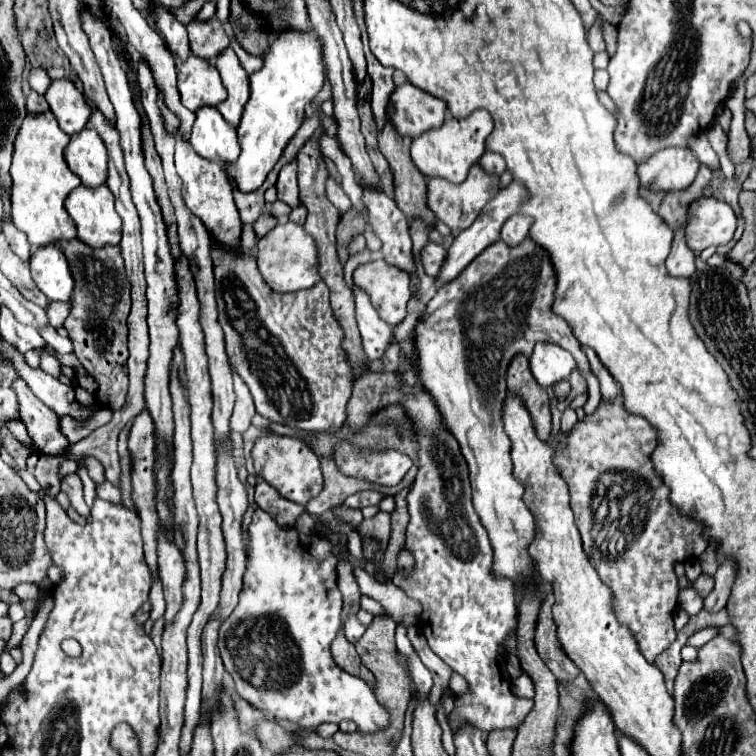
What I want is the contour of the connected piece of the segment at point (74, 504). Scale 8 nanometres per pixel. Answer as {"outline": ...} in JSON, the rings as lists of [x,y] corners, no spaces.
{"outline":[[[76,473],[68,475],[62,479],[62,491],[68,495],[70,499],[70,507],[80,515],[80,517],[88,517],[90,515],[90,509],[86,507],[84,503],[84,497],[82,497],[82,481]]]}

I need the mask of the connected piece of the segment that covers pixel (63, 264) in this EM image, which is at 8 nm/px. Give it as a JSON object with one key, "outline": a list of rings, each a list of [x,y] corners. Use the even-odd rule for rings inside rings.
{"outline":[[[56,245],[36,249],[30,263],[30,273],[38,289],[52,301],[72,301],[74,277],[68,269],[68,259]]]}

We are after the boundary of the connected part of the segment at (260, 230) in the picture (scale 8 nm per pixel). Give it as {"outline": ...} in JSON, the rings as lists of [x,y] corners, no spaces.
{"outline":[[[264,213],[264,215],[258,217],[258,221],[256,221],[256,225],[254,225],[254,231],[256,231],[258,237],[264,237],[276,223],[278,223],[278,221],[276,221],[270,213]]]}

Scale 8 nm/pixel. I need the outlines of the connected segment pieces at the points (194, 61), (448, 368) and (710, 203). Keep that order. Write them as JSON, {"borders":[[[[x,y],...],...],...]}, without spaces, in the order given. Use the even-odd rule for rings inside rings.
{"borders":[[[[190,55],[186,61],[176,63],[176,69],[184,107],[196,111],[202,107],[218,107],[226,101],[226,89],[220,81],[218,69],[208,61]]],[[[526,239],[518,247],[508,247],[504,241],[496,241],[488,249],[484,249],[456,279],[452,279],[448,285],[438,289],[434,299],[428,303],[424,319],[414,329],[420,381],[436,399],[436,405],[444,417],[444,423],[446,423],[448,431],[458,439],[460,451],[470,467],[472,501],[474,501],[474,509],[476,509],[482,525],[486,527],[486,531],[490,535],[490,543],[494,549],[494,573],[500,577],[510,577],[516,585],[516,591],[524,577],[534,577],[532,559],[526,551],[526,547],[534,539],[534,517],[520,499],[524,489],[512,475],[510,439],[504,433],[504,423],[502,423],[502,407],[504,407],[504,399],[508,393],[506,391],[506,369],[508,369],[512,357],[516,357],[516,355],[522,353],[522,355],[530,357],[532,349],[538,341],[556,343],[562,349],[572,353],[572,357],[576,359],[578,371],[582,373],[582,377],[588,383],[588,401],[584,405],[584,411],[586,413],[596,411],[600,397],[602,397],[598,377],[590,371],[590,361],[584,355],[578,339],[572,335],[568,323],[562,317],[558,317],[556,313],[552,313],[554,289],[556,289],[554,269],[548,259],[548,253],[542,247],[534,245],[530,239]],[[492,295],[498,295],[498,297],[494,297],[494,305],[496,305],[496,299],[502,301],[502,305],[506,305],[506,315],[502,321],[498,319],[498,323],[492,323],[492,319],[490,319],[490,323],[486,321],[486,329],[476,331],[474,313],[482,313],[482,309],[486,311]]],[[[710,197],[696,201],[690,207],[690,213],[692,219],[686,227],[686,245],[694,253],[700,253],[710,245],[720,247],[732,241],[736,231],[736,215],[728,203]]]]}

